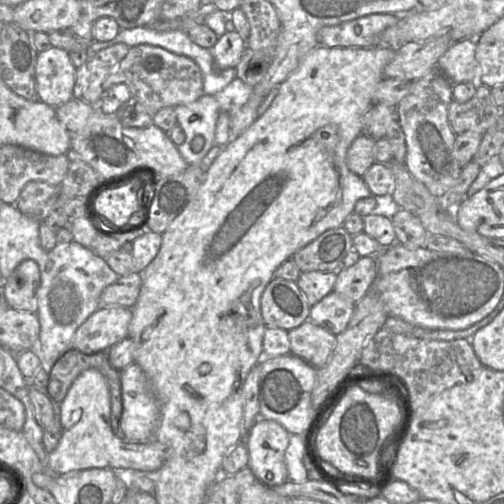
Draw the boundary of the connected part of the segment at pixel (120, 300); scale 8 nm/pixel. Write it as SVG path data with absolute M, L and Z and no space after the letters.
M135 271L107 286L100 297L101 306L123 306L132 308L140 293L142 284L141 275Z

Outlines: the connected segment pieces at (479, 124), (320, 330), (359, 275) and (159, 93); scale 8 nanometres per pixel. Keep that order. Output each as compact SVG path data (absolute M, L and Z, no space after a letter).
M479 85L475 95L465 103L453 100L448 106L448 119L453 132L456 135L466 131L473 131L484 134L491 127L497 118L501 116L501 108L493 101L491 88L486 85Z
M311 320L288 331L290 353L315 368L324 366L331 357L336 335Z
M364 256L336 278L334 292L358 303L372 288L377 276L375 256Z
M151 45L130 47L118 68L104 80L102 89L119 83L128 87L152 118L163 107L189 104L204 95L202 72L193 59Z

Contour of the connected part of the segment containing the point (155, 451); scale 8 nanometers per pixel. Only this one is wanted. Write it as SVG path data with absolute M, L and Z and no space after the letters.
M98 370L83 371L60 404L61 439L56 449L49 453L47 468L43 472L68 475L93 468L109 468L117 473L126 470L154 472L160 469L166 459L165 448L152 439L139 443L121 440L112 432L110 414L110 393L106 379Z

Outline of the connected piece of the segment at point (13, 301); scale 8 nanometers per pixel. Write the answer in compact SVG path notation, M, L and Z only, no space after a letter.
M22 261L12 274L3 280L2 284L9 308L17 311L37 312L40 272L35 261Z

